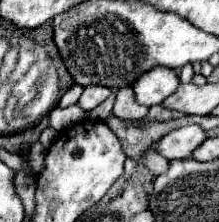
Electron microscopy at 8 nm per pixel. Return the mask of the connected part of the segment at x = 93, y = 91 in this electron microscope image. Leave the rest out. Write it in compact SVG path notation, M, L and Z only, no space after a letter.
M89 85L83 89L83 95L79 97L79 107L83 111L91 111L95 109L99 103L103 103L107 97L111 95L111 89L109 87L103 87L103 85Z

